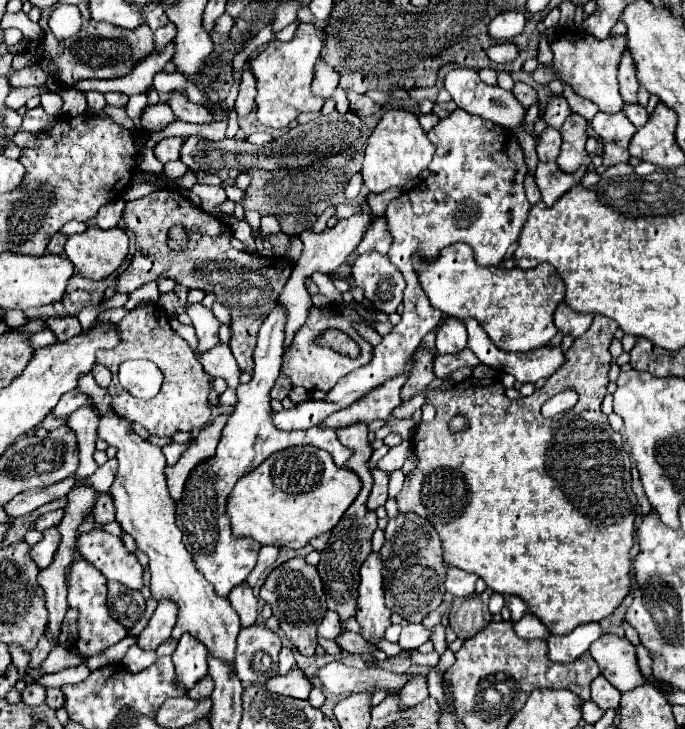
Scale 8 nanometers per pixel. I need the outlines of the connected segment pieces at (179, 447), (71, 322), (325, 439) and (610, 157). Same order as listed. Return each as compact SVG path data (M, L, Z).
M189 440L189 442L185 442L185 444L173 442L173 444L163 446L162 452L166 458L167 465L173 466L173 464L177 464L177 460L181 458L181 454L183 454L191 444L193 444L193 440Z
M67 316L67 318L49 318L47 326L57 334L57 340L69 340L73 338L77 332L81 332L81 324L75 316Z
M277 302L269 310L265 322L259 328L257 346L253 352L253 360L255 360L253 378L249 384L239 384L237 388L239 402L235 404L235 410L223 428L223 436L217 446L217 452L213 458L203 460L201 464L197 464L197 468L193 468L193 474L189 474L189 480L185 482L185 492L177 502L177 524L183 530L183 544L195 558L197 568L215 586L215 592L225 598L229 596L233 586L241 584L249 576L261 548L255 540L249 540L249 536L233 538L231 534L225 504L235 482L241 476L253 472L273 452L279 452L289 446L299 446L299 444L319 446L327 450L339 466L345 466L347 458L351 456L351 452L337 440L337 434L333 430L321 430L319 426L313 426L311 430L281 432L275 428L269 392L281 374L283 342L285 342L285 308L281 308L281 304Z
M623 111L615 114L599 112L591 120L591 126L597 132L597 136L601 138L601 144L605 150L605 154L603 154L605 166L615 166L619 162L629 160L627 146L637 128L631 124Z

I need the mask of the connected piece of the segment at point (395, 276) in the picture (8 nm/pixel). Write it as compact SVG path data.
M367 252L353 264L353 280L365 290L365 298L381 312L391 314L403 300L403 274L379 252Z

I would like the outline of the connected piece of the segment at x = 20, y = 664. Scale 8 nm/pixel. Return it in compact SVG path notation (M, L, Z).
M13 644L9 647L9 652L12 657L12 662L18 668L20 680L26 680L29 675L26 672L29 663L29 653L25 652L19 645Z

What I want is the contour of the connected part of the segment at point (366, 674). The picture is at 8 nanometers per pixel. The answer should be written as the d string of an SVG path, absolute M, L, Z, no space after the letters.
M333 660L319 668L317 680L323 692L329 694L353 694L359 690L373 690L377 684L387 692L399 692L401 686L407 682L407 674L393 674L383 668L365 668L357 670L345 666L339 660Z

